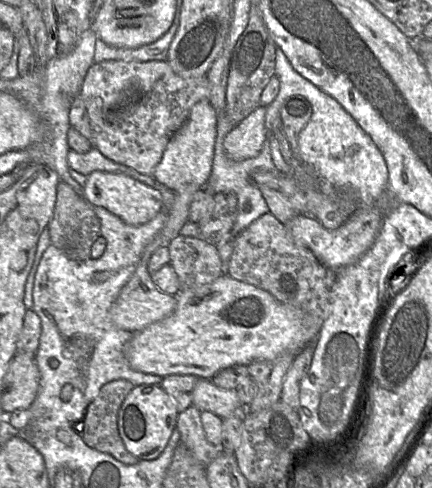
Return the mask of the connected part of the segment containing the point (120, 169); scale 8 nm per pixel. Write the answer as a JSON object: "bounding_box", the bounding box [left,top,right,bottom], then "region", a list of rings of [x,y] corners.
{"bounding_box":[67,146,155,188],"region":[[[91,146],[86,153],[78,153],[69,149],[67,162],[71,169],[84,176],[88,176],[94,171],[122,173],[155,188],[155,179],[152,176],[141,174],[132,168],[111,161],[95,146]]]}

